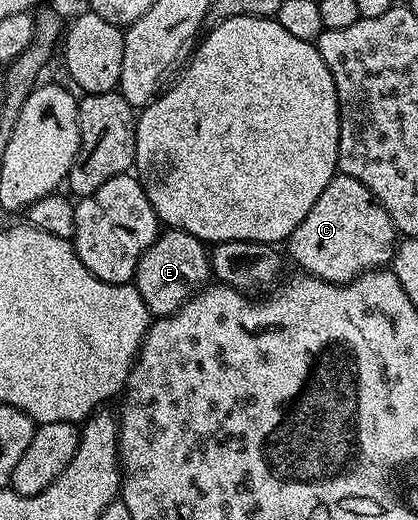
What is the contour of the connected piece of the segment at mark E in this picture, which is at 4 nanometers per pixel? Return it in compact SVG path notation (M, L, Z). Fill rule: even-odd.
M165 228L158 233L151 248L143 252L137 271L133 273L132 285L137 287L139 296L143 296L143 304L147 304L150 315L165 318L168 314L174 314L210 282L209 250L206 243L182 230Z

